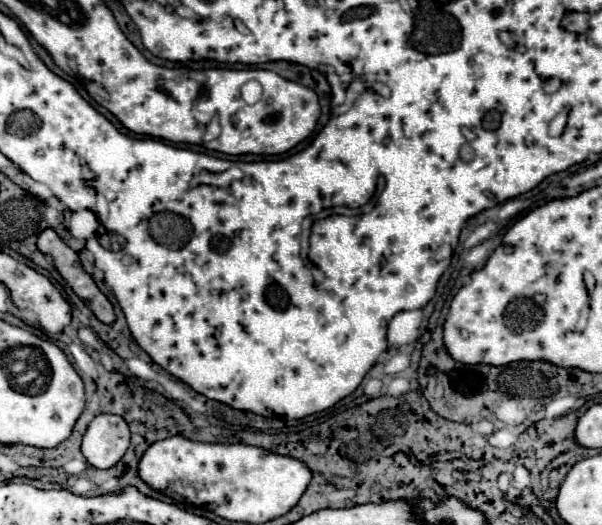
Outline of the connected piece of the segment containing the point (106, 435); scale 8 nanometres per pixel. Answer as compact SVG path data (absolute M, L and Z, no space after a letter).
M96 415L82 439L82 453L96 469L116 465L130 445L130 431L120 415Z

